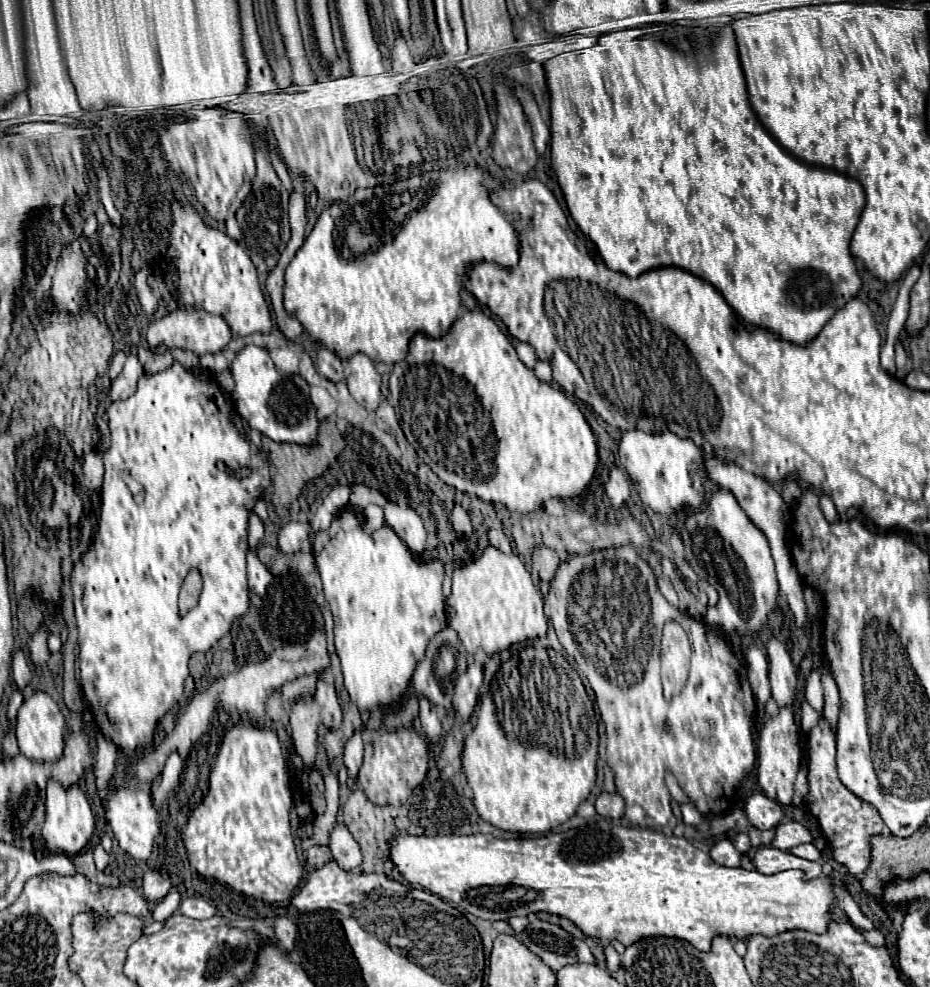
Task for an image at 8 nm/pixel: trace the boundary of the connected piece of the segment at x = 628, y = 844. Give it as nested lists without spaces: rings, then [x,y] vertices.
[[[597,817],[587,827],[529,839],[497,839],[493,835],[397,835],[391,843],[391,861],[411,885],[435,893],[443,901],[463,907],[481,919],[507,921],[515,915],[547,911],[567,917],[589,937],[597,937],[603,943],[615,939],[625,947],[647,937],[671,937],[687,941],[699,951],[709,951],[717,935],[747,939],[751,935],[771,937],[793,929],[825,933],[835,907],[831,875],[805,879],[805,873],[799,869],[763,875],[741,867],[717,865],[685,837],[665,835],[647,827],[613,825],[603,817]]]

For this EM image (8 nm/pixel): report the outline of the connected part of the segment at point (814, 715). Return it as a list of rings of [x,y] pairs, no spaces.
[[[803,701],[801,703],[801,731],[803,731],[803,735],[809,735],[809,731],[817,725],[817,721],[819,721],[819,713],[807,701]]]

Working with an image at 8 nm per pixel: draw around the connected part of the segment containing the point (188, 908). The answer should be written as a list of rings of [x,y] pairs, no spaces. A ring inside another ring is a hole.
[[[187,897],[187,899],[183,899],[179,911],[185,917],[191,917],[191,919],[209,919],[209,917],[213,917],[217,913],[217,909],[213,907],[213,904],[205,901],[203,897]]]

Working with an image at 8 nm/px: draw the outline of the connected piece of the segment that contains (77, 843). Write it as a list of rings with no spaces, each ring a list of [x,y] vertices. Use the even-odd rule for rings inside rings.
[[[47,779],[45,821],[43,821],[43,831],[41,831],[45,845],[49,849],[55,847],[57,851],[73,857],[75,853],[81,853],[87,847],[93,833],[95,833],[95,819],[81,787],[79,785],[61,787],[61,783],[57,783],[55,779]]]

